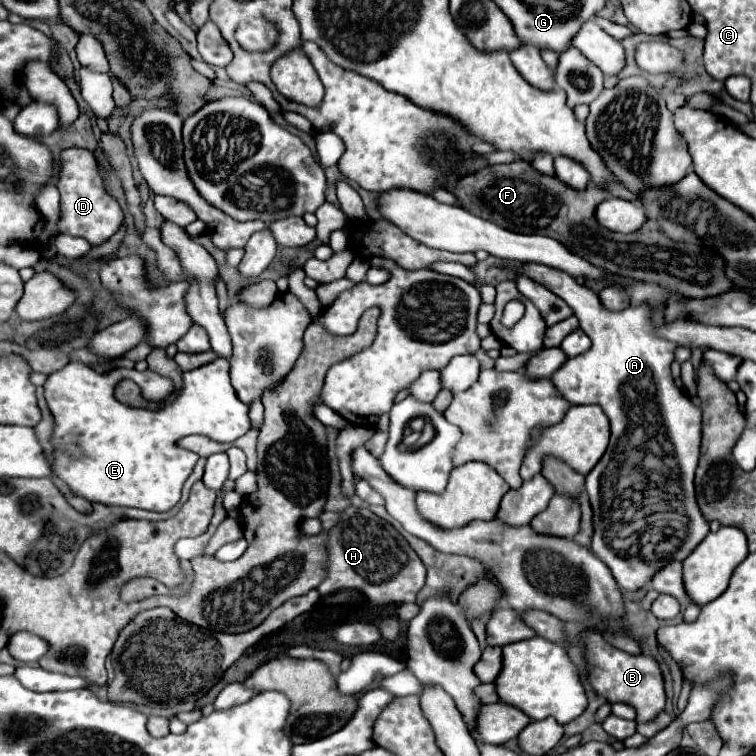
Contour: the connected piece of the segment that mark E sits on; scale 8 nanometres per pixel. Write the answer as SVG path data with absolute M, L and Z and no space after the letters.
M218 357L216 361L198 367L194 371L184 373L182 389L174 397L172 403L166 403L160 409L148 407L130 407L120 403L114 397L114 387L123 379L133 380L140 385L144 399L148 401L162 401L174 391L170 379L164 379L152 371L137 371L118 368L106 375L96 373L84 363L68 363L64 369L52 373L50 379L44 383L44 397L48 409L54 417L54 431L52 431L52 475L64 481L72 495L84 497L90 503L102 505L122 505L122 507L138 507L148 511L168 511L180 501L180 491L184 481L190 477L198 457L190 451L184 451L176 445L178 439L198 433L206 435L214 441L234 441L242 437L250 429L248 421L248 405L244 405L236 395L234 387L230 385L228 377L228 359Z

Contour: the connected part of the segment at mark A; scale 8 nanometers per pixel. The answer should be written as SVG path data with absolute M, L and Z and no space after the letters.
M526 263L522 265L520 269L516 269L518 275L526 275L530 277L532 281L544 285L546 289L550 289L552 293L556 293L558 297L562 297L572 309L574 309L574 315L578 317L580 321L580 329L590 337L592 341L592 347L580 355L580 357L572 357L568 359L550 379L554 383L554 387L558 389L558 393L572 405L600 405L602 411L606 413L606 417L610 419L610 445L606 449L606 453L602 455L602 459L598 461L598 465L586 475L586 491L590 495L590 503L592 503L592 509L594 509L594 537L592 537L592 551L596 553L596 557L600 557L602 563L608 565L608 569L612 571L616 583L626 589L626 591L636 591L640 587L644 587L654 571L658 571L660 567L664 567L670 559L678 559L678 561L684 561L686 555L690 555L690 551L694 551L694 547L708 535L708 523L706 519L702 519L702 513L698 511L698 505L694 503L694 471L696 471L696 465L698 465L698 455L700 455L700 417L702 417L702 411L700 407L692 405L690 399L680 391L676 389L674 385L674 379L670 375L670 363L674 359L674 343L666 343L664 339L654 339L654 335L650 335L650 331L646 331L646 307L628 307L626 311L620 311L620 313L610 313L610 311L602 311L602 305L598 303L598 295L592 293L588 287L584 285L578 285L574 279L570 279L570 275L566 275L564 271L554 271L552 267L542 267L542 265L536 265L536 263Z

